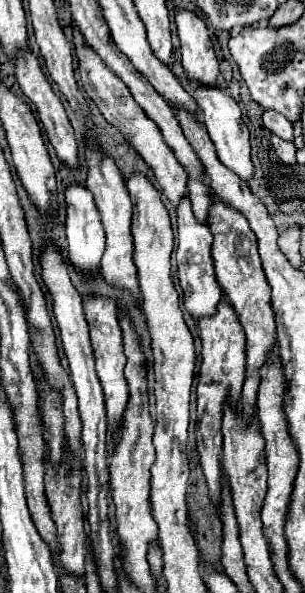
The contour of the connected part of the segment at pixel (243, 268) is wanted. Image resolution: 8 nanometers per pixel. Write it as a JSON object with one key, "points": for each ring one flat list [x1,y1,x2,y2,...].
{"points":[[213,196,211,206,209,206,207,224,213,232,211,252,213,252,217,282,223,288,229,302,233,304,233,308,237,310,241,326,243,326,245,336,247,336,247,348,245,348,247,372,245,372,241,402,243,402,245,418,251,418,253,412,255,412,257,388,259,388,259,382,261,382,259,372,261,372,269,352,275,348,275,342,277,342,273,308,271,308,271,292,269,292,269,284,265,280,261,260,259,260,259,254,257,254,255,234,249,228,249,222,245,220,245,216,239,210,235,210,233,206,229,206,229,204,225,204,225,202,221,202,219,198]]}

